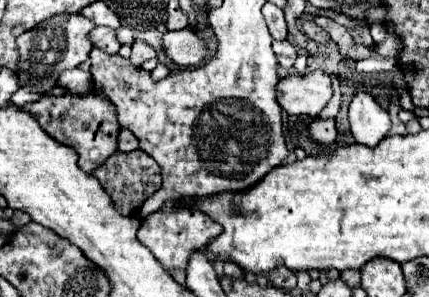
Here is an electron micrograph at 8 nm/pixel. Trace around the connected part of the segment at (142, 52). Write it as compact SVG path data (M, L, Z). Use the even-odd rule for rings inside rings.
M134 42L130 62L132 62L134 68L140 68L146 60L150 60L150 58L154 58L154 56L156 56L156 50L154 50L154 48L150 48L150 46L144 44L144 42Z

